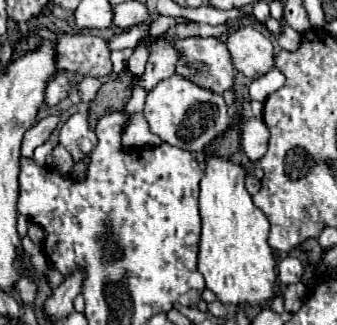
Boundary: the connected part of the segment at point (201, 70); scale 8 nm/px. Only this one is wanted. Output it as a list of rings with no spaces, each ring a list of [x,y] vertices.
[[[186,38],[186,42],[178,42],[182,46],[182,62],[178,62],[178,74],[190,78],[194,84],[214,90],[222,94],[224,90],[234,86],[234,66],[228,54],[228,48],[218,38]]]

